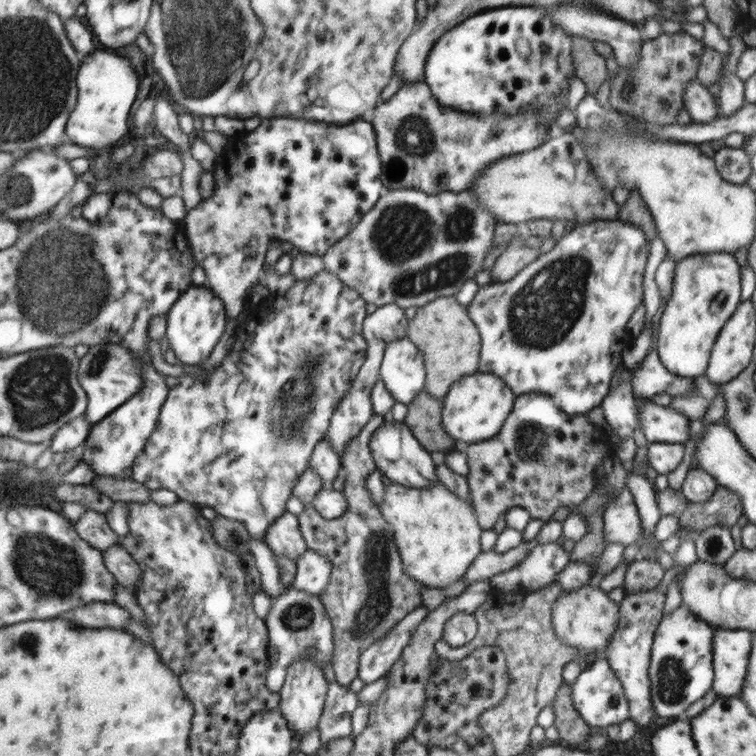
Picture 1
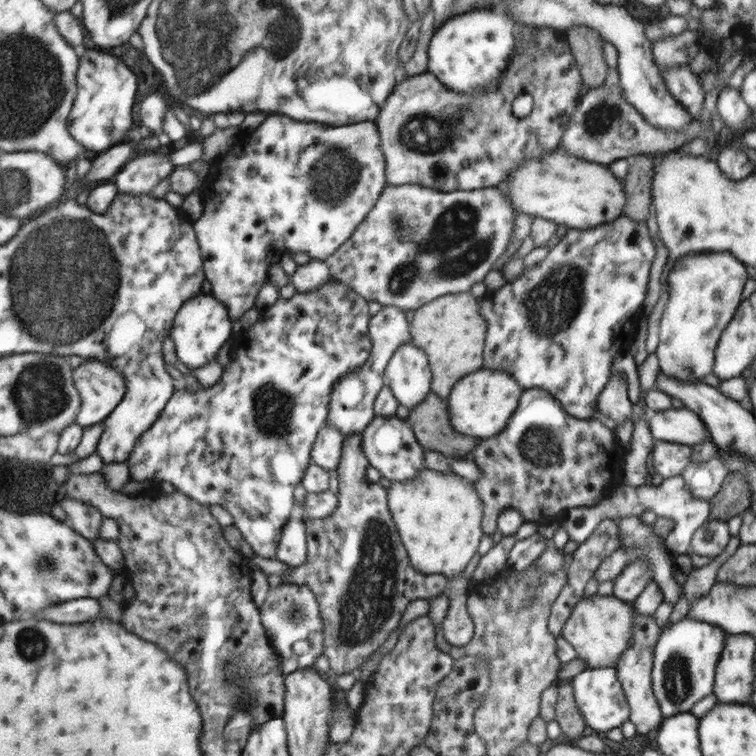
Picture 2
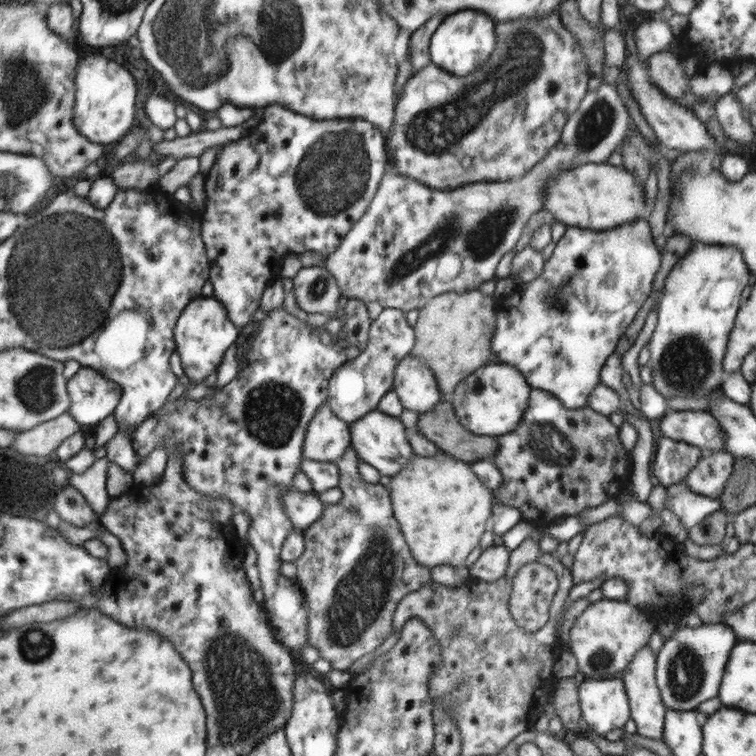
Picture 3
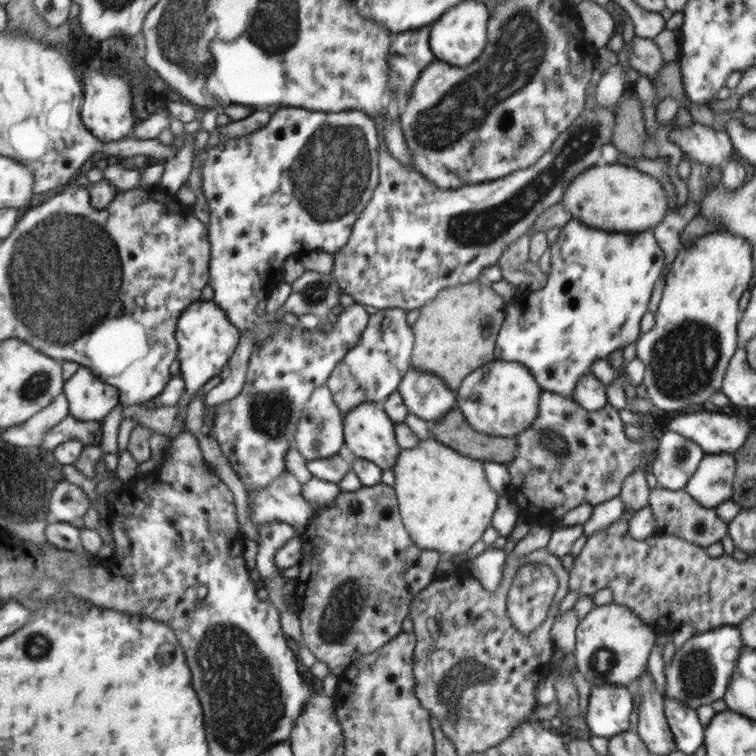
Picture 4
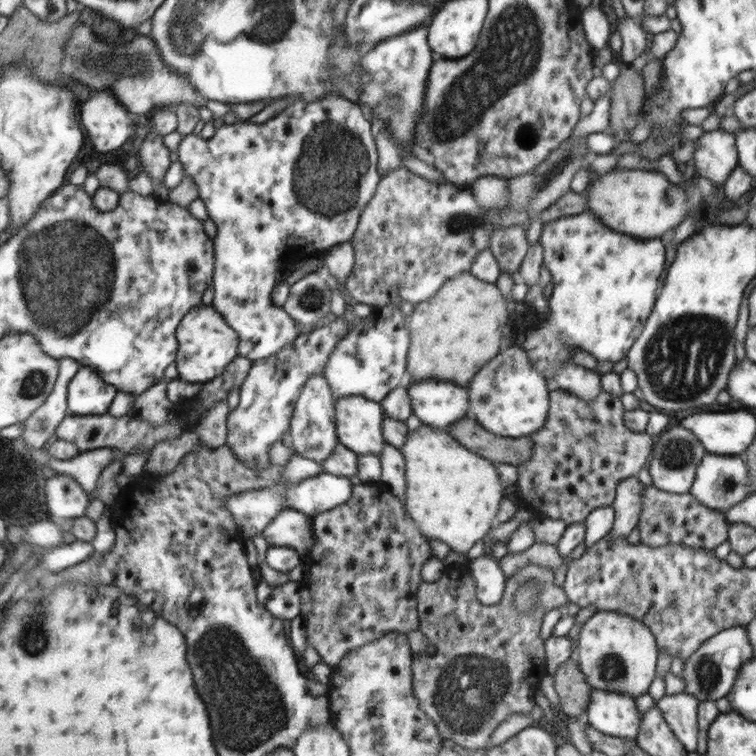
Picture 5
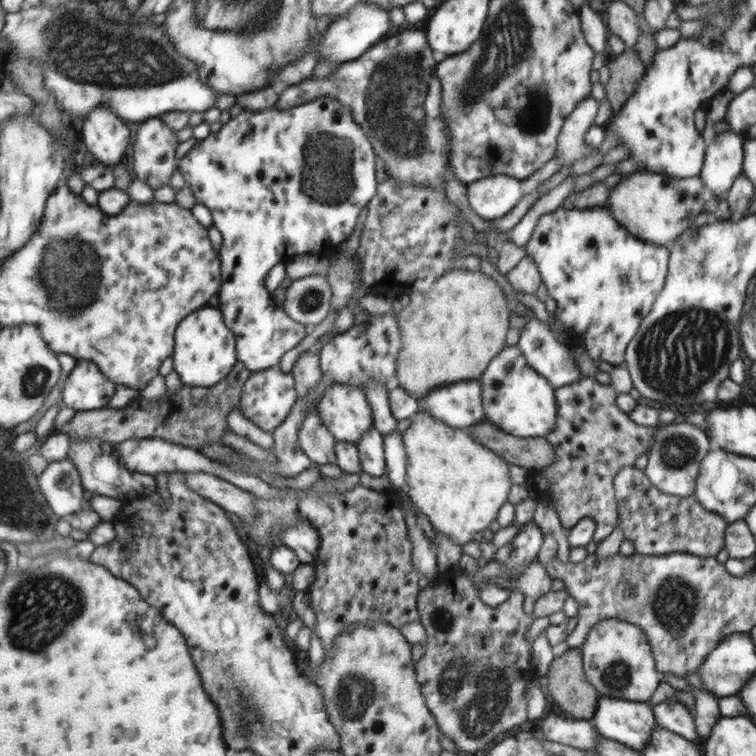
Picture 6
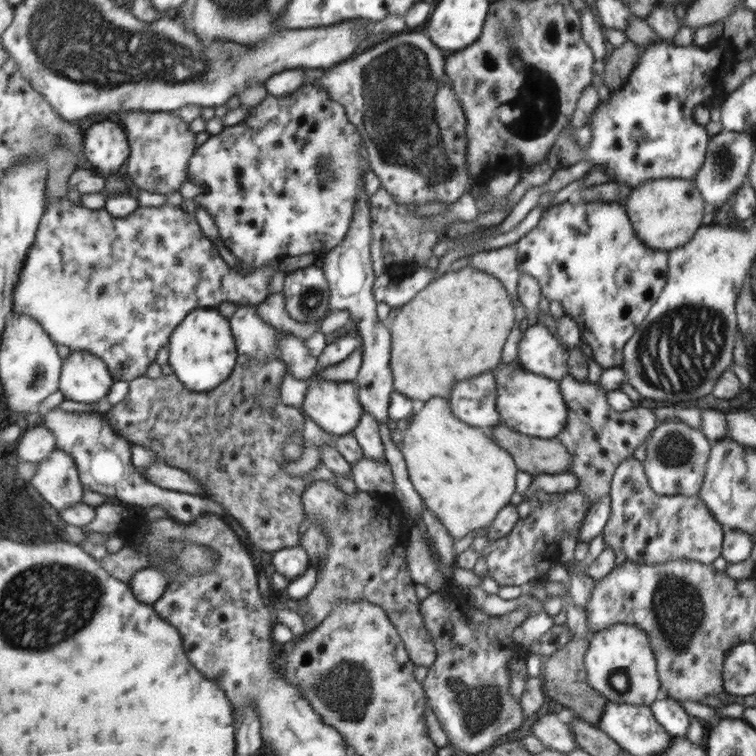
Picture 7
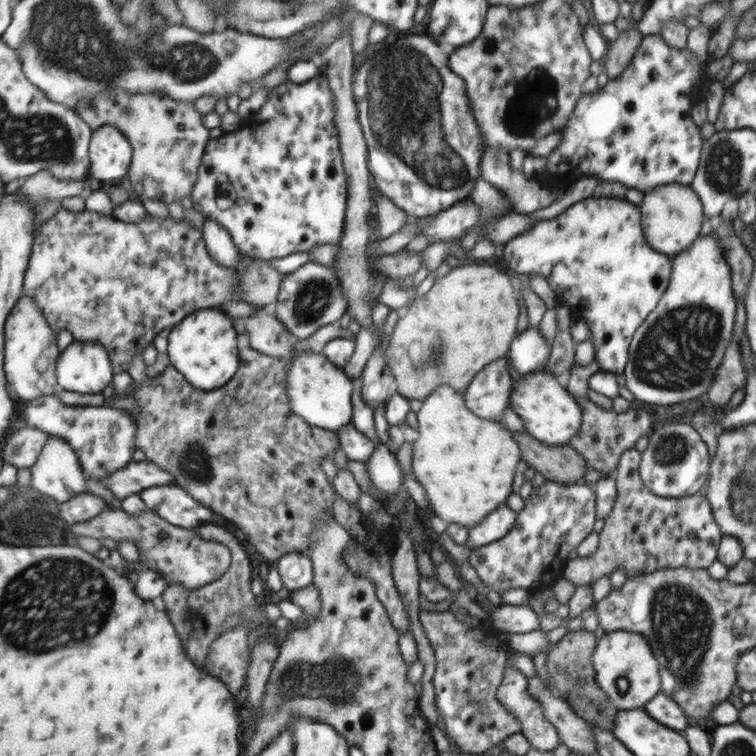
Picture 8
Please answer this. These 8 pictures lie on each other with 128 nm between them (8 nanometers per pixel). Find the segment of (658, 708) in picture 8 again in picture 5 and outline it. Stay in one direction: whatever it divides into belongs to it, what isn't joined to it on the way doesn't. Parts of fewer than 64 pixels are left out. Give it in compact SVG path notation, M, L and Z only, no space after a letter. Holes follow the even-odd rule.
M690 692L663 695L655 705L660 709L661 716L667 722L668 728L684 745L686 752L694 752L697 732L699 732L696 717L698 700L696 697Z

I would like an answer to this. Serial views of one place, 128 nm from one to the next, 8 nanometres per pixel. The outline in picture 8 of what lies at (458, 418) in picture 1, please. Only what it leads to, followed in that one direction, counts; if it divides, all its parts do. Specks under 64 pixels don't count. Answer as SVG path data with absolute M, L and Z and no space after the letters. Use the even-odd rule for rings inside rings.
M535 370L535 372L520 375L517 381L512 381L512 390L510 390L509 406L513 412L521 418L524 426L524 432L532 436L535 440L541 441L546 446L561 447L568 445L568 440L578 431L581 424L581 409L578 402L575 402L553 378L553 374L544 370Z

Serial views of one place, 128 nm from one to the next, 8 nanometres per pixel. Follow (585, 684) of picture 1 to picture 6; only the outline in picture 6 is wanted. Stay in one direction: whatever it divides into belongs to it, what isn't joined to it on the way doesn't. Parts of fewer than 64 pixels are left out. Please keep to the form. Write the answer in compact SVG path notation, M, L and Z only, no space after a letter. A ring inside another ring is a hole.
M602 696L593 722L599 736L641 751L655 729L653 715L647 702Z

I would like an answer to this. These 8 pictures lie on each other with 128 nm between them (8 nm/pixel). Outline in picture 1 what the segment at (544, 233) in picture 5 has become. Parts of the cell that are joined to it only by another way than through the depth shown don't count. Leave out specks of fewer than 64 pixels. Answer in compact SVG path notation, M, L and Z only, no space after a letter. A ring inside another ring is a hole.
M619 218L613 220L592 220L587 224L576 224L571 230L564 233L554 246L545 254L537 256L532 263L523 267L512 279L507 281L489 282L487 285L478 287L474 299L467 305L470 319L478 328L480 333L480 360L479 372L491 373L501 377L504 383L510 388L514 396L525 393L541 393L547 395L553 404L565 412L565 414L586 415L592 408L599 406L608 394L611 374L618 367L623 359L624 349L623 340L627 340L627 329L625 324L631 318L633 310L641 304L641 274L645 268L647 260L647 244L645 244L645 232L636 225L630 225L621 221Z

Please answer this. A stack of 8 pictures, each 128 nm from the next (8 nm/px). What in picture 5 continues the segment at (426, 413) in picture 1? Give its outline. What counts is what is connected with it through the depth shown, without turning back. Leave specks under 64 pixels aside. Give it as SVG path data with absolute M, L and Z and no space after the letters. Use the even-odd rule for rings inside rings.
M464 416L458 422L445 427L445 430L453 435L457 444L494 464L504 463L517 467L529 459L533 450L529 436L499 436L483 428L471 416Z

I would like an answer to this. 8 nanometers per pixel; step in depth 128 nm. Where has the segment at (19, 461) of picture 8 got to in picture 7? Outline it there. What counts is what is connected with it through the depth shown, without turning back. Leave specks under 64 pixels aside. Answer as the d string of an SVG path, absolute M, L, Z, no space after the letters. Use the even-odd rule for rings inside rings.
M39 423L25 430L15 446L14 458L28 463L41 463L59 449L57 437L50 428Z

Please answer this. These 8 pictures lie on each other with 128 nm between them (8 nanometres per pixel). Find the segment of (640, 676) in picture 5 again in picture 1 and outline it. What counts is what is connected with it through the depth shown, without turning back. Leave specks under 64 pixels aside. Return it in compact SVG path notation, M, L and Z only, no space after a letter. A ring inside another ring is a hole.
M595 582L573 589L573 591L563 590L554 602L552 629L563 644L576 648L583 654L594 652L596 656L601 657L605 654L606 646L612 640L612 635L616 632L618 605L598 589Z

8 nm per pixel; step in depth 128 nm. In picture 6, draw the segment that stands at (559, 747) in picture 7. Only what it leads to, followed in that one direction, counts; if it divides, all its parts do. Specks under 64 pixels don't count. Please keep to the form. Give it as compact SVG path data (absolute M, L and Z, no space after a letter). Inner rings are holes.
M556 711L547 716L541 734L551 742L558 742L579 750L593 750L596 738L601 737L589 722L583 719L561 718Z

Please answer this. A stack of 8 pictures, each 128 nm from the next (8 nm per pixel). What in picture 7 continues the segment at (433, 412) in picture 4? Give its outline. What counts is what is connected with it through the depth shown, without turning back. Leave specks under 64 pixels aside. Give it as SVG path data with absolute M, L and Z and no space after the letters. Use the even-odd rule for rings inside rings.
M485 371L454 384L446 398L458 419L465 424L488 429L501 424L496 408L496 391L494 374Z

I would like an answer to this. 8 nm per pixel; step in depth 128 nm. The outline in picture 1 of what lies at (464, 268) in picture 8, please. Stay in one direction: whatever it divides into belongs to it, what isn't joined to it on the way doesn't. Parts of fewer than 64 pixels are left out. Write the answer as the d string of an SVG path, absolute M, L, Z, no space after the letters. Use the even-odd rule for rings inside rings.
M454 295L437 297L417 307L414 316L408 320L405 337L417 344L420 352L425 352L424 364L429 364L429 388L423 390L432 397L441 400L452 383L479 371L480 333L470 319L467 306L463 306Z

